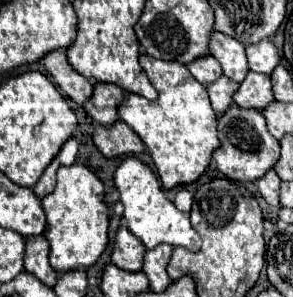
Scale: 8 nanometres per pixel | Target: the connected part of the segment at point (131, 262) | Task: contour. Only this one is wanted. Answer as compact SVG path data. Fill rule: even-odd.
M120 226L112 252L112 264L128 272L140 272L144 266L144 252L146 248L142 242L138 242L138 238L134 238L126 226Z

